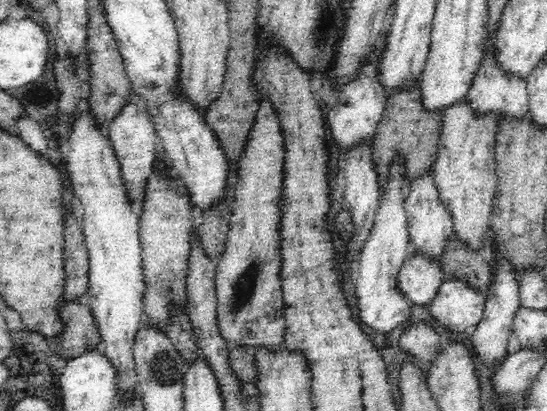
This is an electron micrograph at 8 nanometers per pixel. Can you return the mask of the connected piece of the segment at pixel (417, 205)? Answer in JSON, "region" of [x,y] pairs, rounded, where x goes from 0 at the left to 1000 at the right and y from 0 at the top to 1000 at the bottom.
{"region":[[[786,406],[773,431],[748,443],[746,472],[740,489],[748,572],[751,572],[753,611],[779,613],[790,628],[808,628],[815,586],[828,574],[828,523],[814,489],[803,479],[803,457],[795,450],[795,426]]]}

